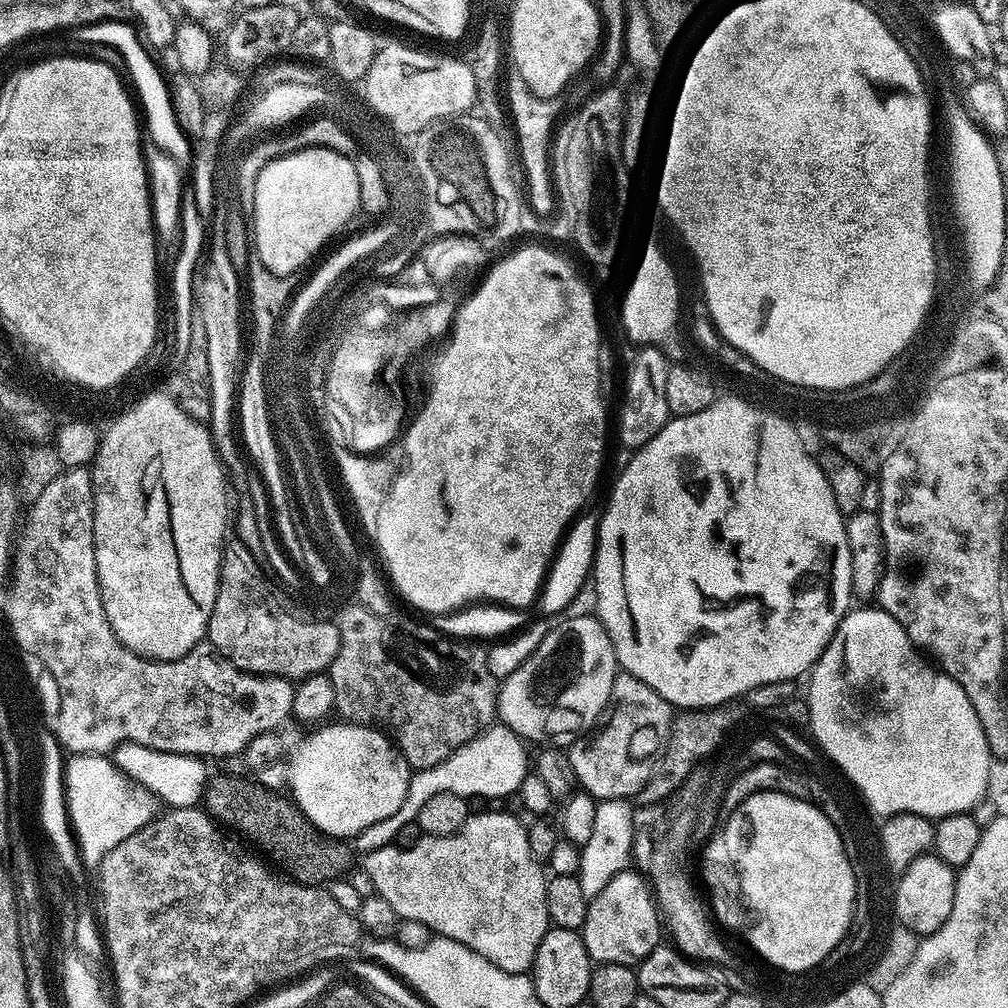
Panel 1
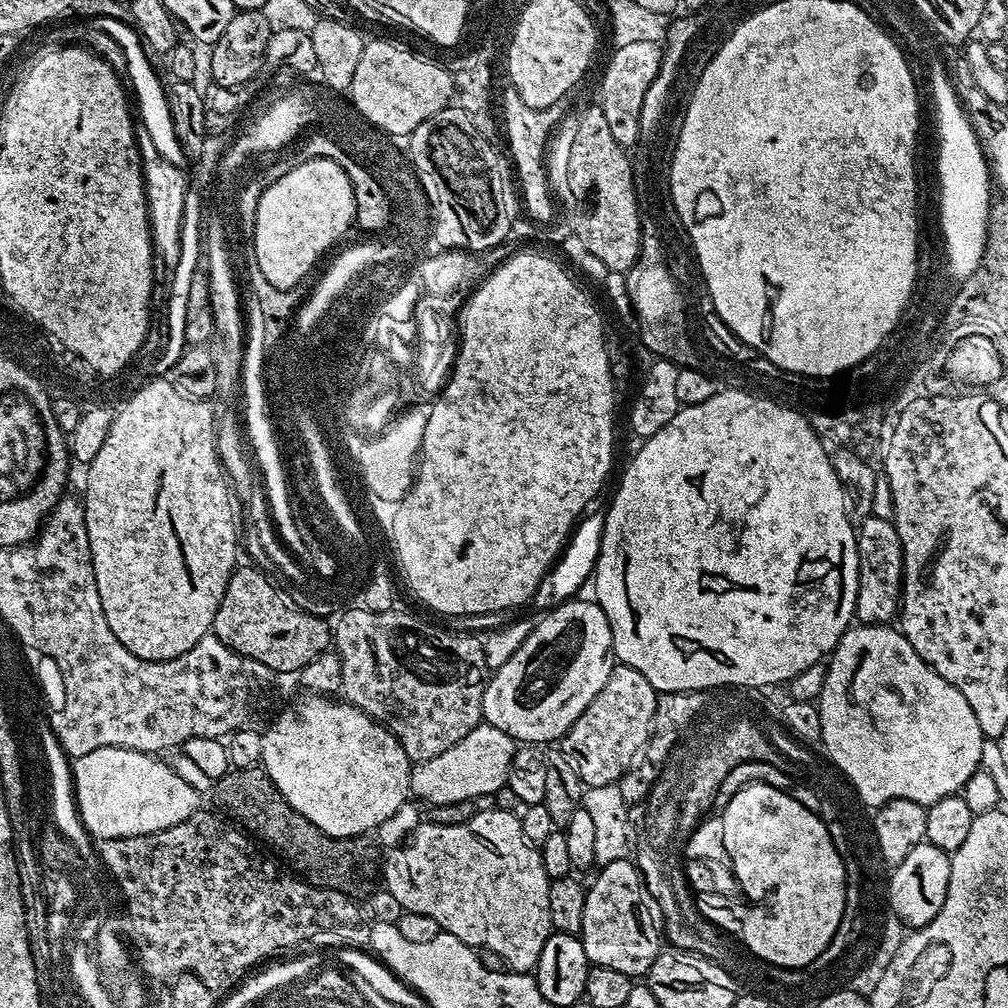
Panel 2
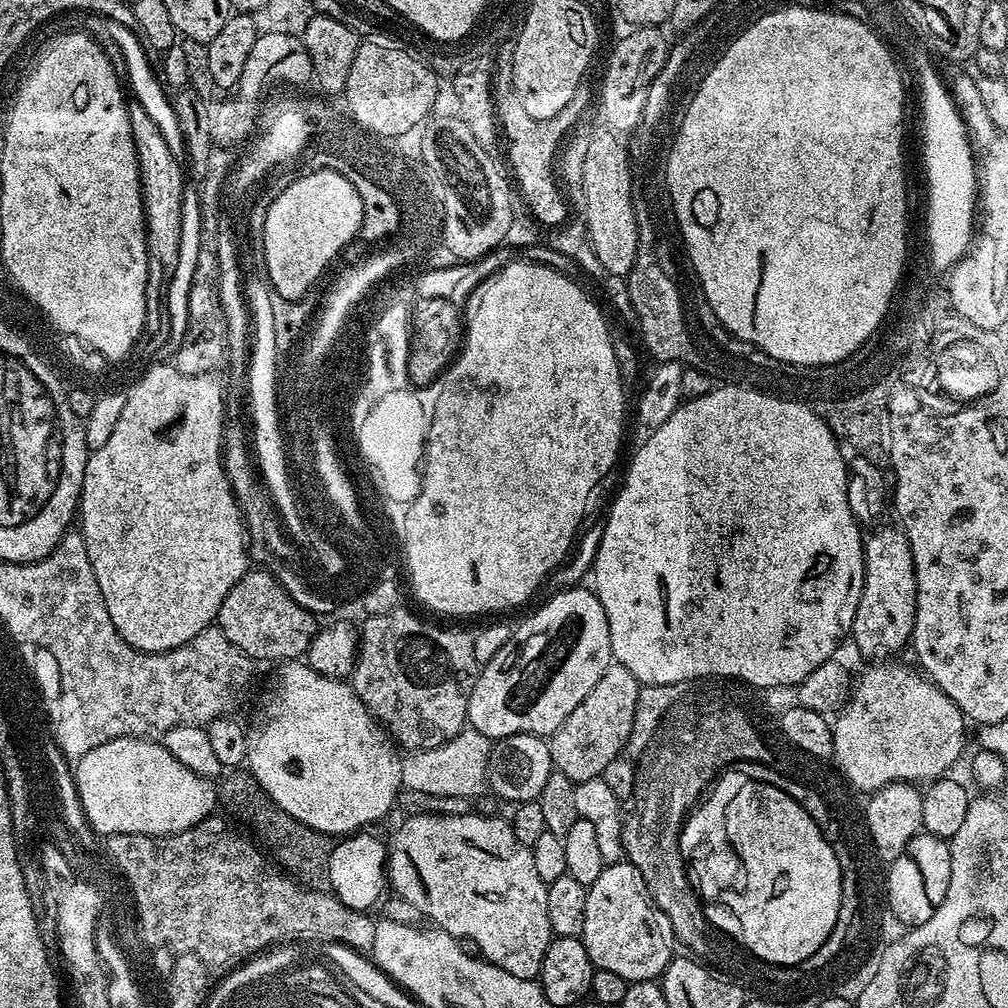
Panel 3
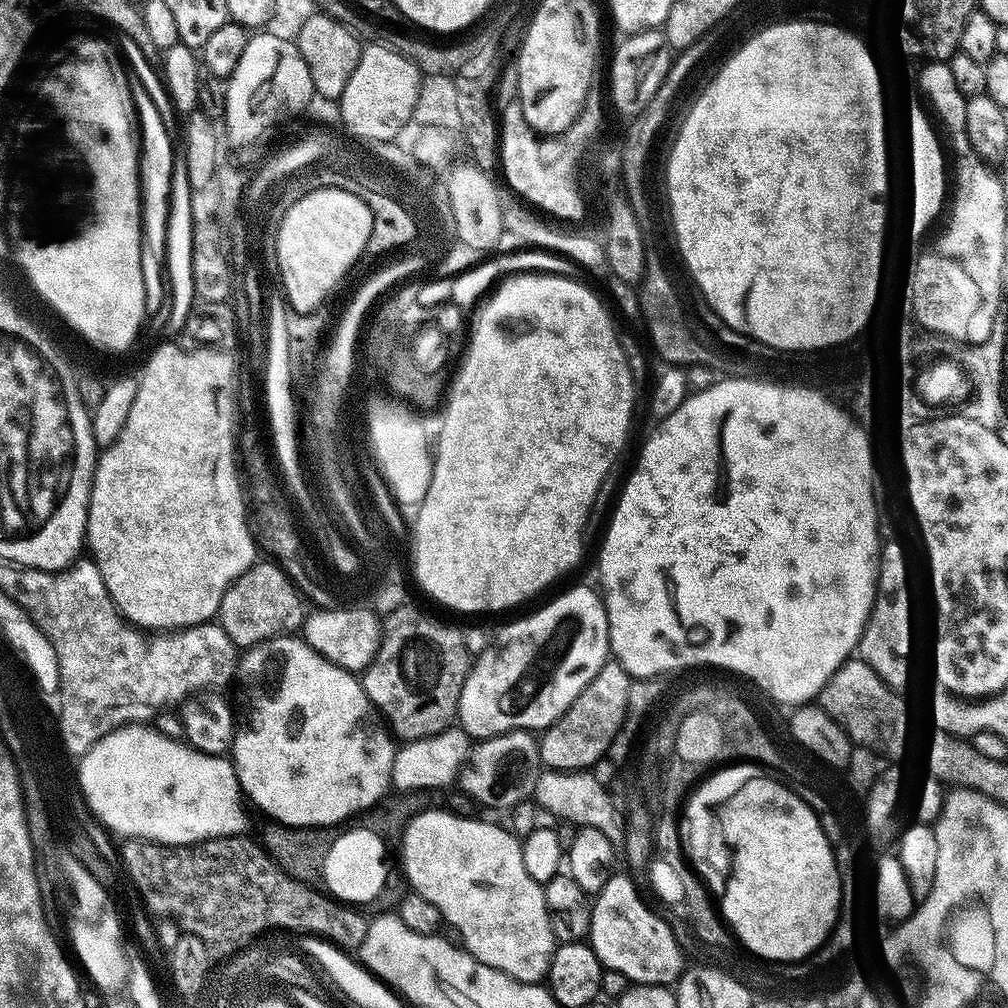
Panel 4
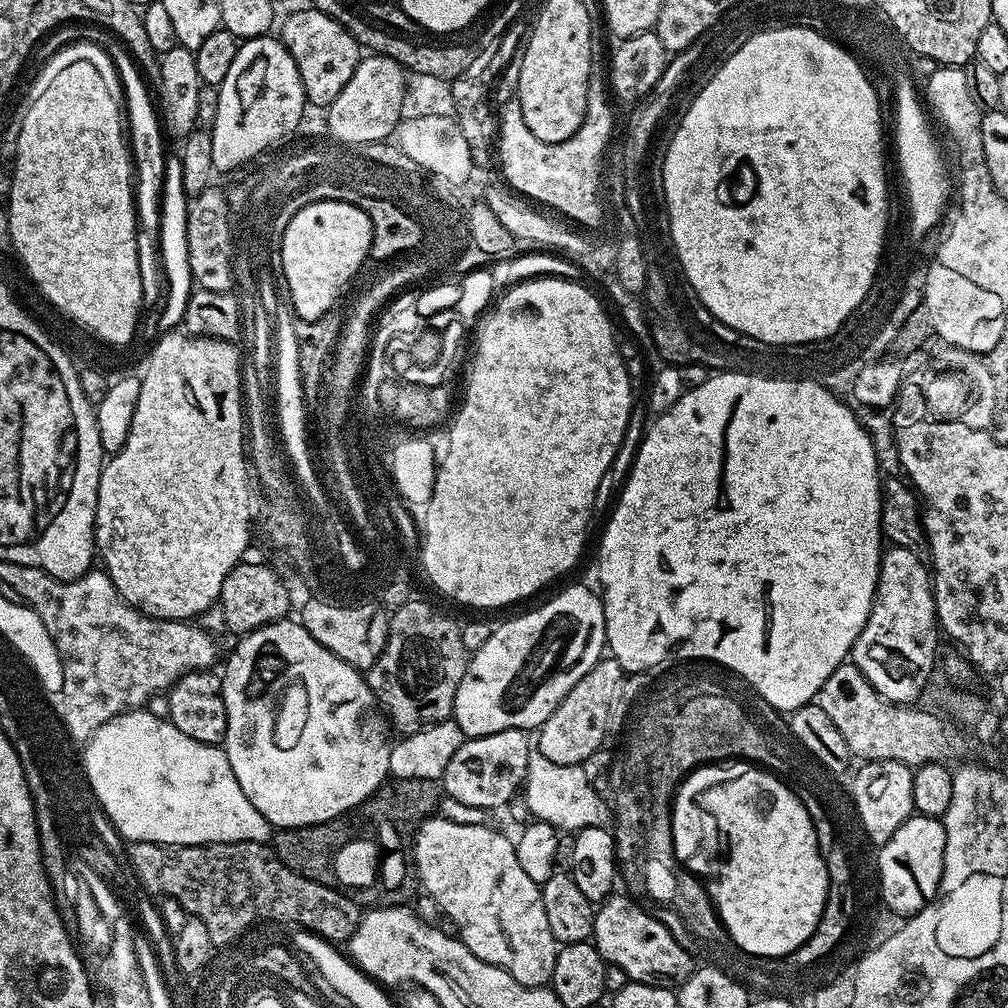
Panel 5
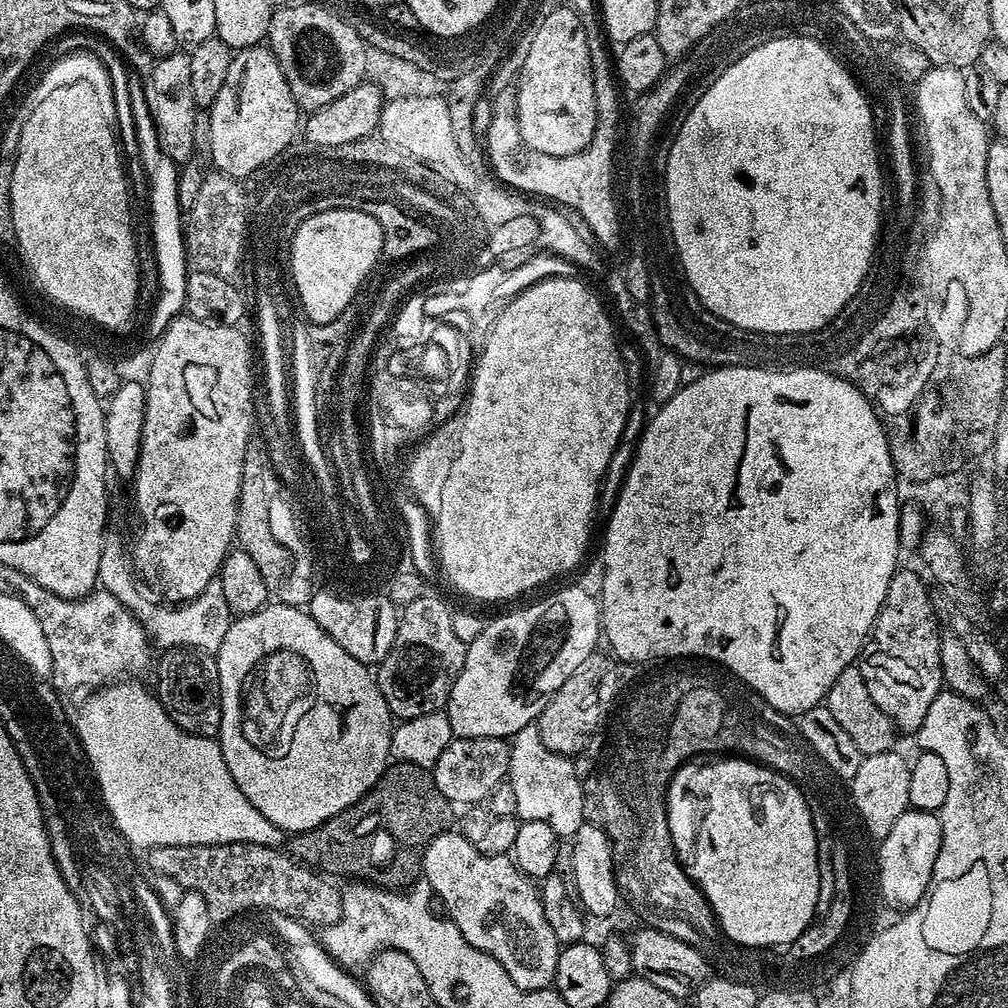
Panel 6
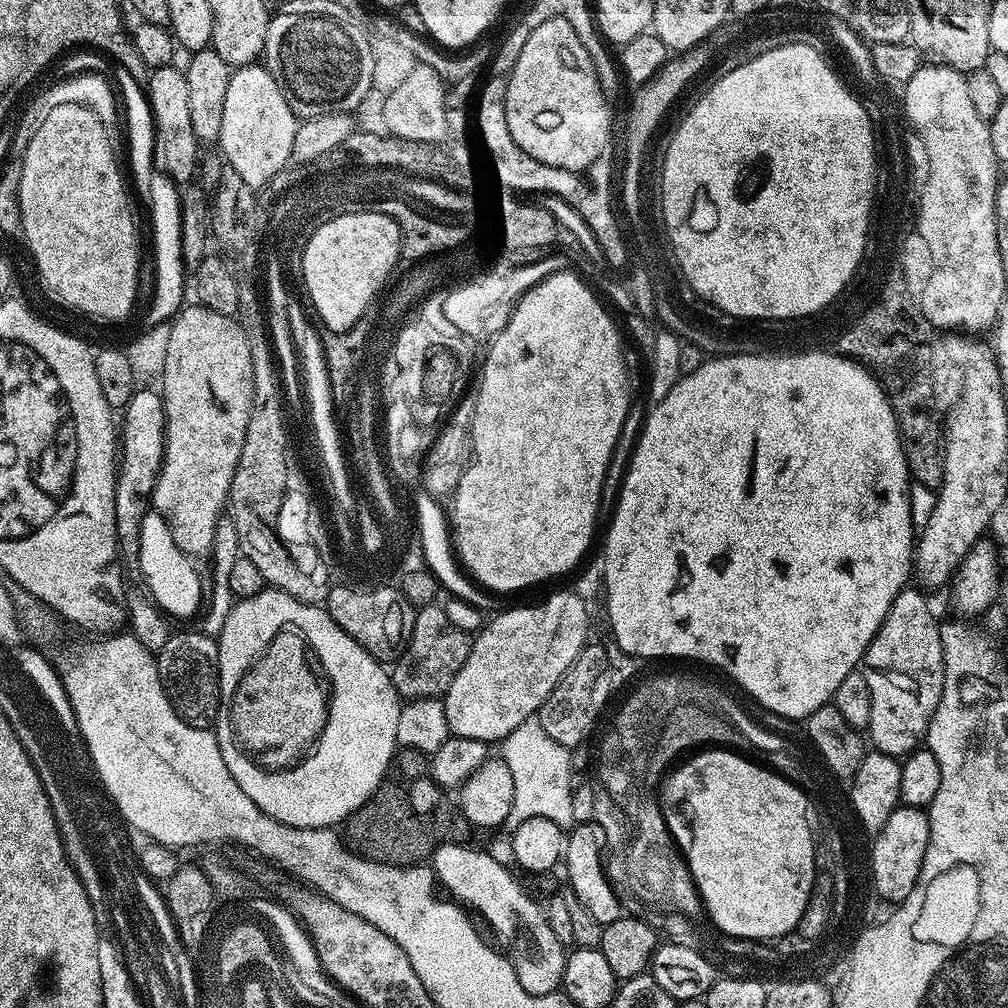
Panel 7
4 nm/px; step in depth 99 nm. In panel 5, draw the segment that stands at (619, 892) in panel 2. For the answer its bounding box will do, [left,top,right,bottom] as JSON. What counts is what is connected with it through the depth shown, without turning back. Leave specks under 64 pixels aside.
[591,894,694,989]

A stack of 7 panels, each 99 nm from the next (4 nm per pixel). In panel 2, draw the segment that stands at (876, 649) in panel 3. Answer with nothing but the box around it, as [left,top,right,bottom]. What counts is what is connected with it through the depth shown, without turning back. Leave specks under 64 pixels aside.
[855,514,904,624]

